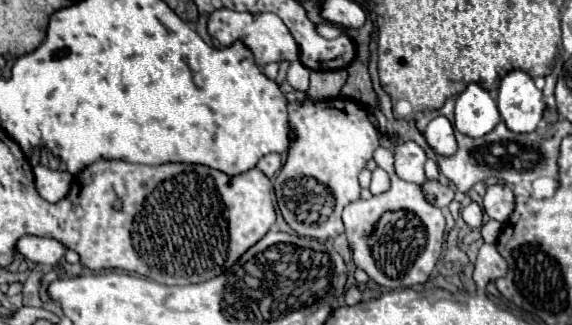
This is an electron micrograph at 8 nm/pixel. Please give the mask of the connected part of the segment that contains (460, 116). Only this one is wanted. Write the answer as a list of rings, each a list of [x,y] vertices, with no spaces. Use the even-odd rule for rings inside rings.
[[[470,83],[458,97],[454,109],[454,127],[468,137],[484,137],[496,123],[500,113],[496,101],[476,83]]]

